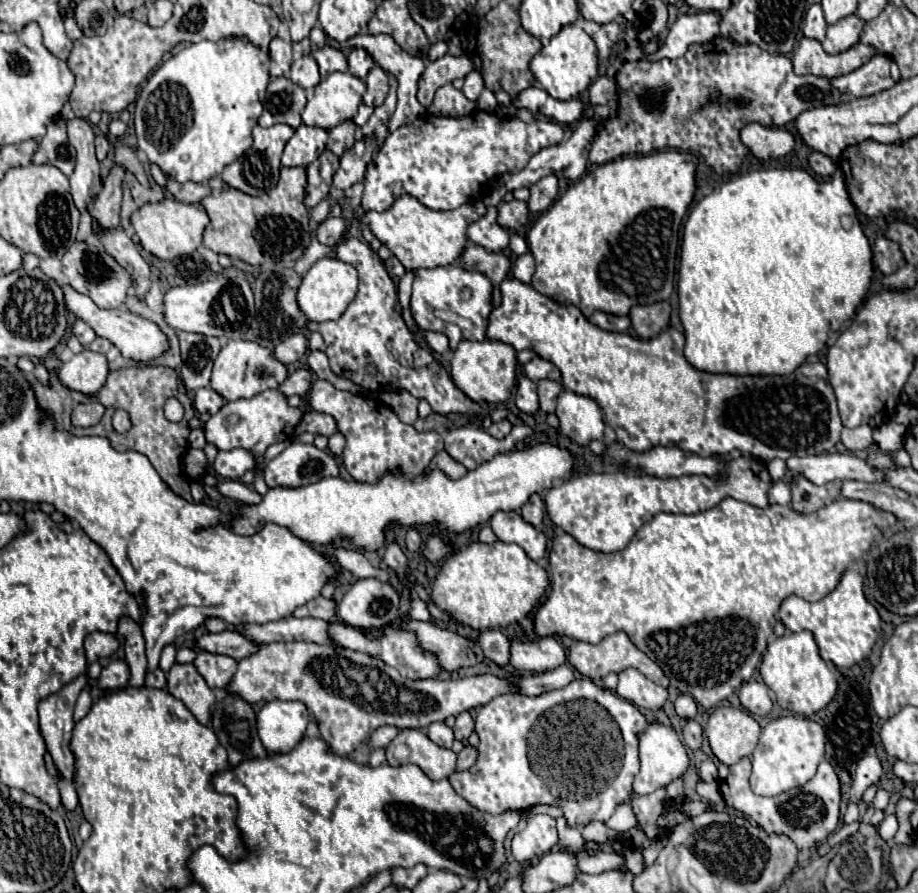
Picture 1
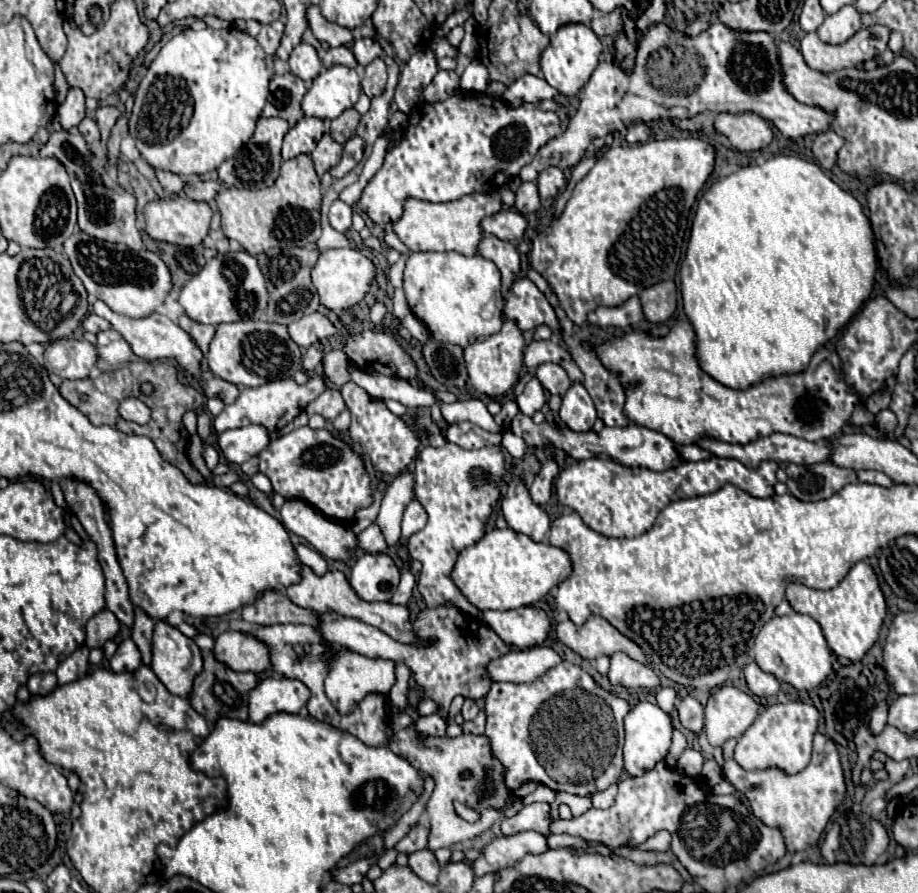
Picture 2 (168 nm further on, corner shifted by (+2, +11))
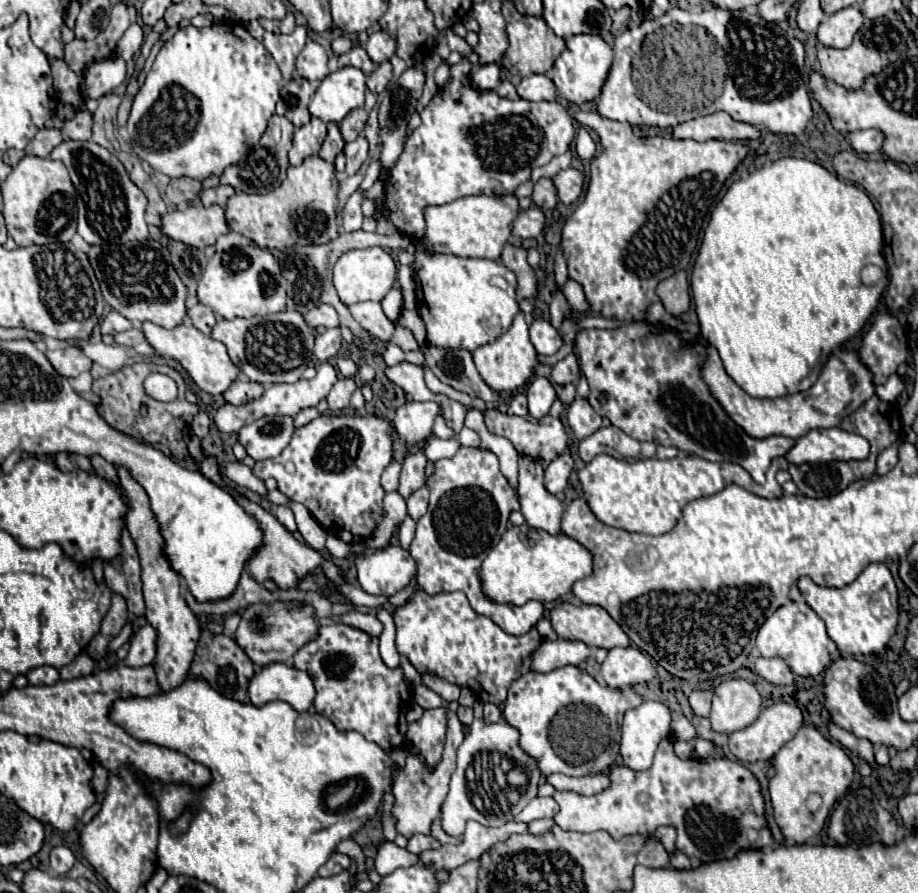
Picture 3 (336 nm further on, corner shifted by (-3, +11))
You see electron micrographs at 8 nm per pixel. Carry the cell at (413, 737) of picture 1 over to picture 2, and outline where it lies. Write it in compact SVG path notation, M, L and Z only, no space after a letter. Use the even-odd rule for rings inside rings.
M404 728L394 732L394 736L388 742L388 748L408 760L414 768L418 768L422 774L428 774L434 778L435 786L428 800L428 816L430 816L430 838L428 848L436 850L442 846L450 846L462 840L472 840L478 834L490 830L490 826L504 816L504 808L512 796L512 790L506 788L504 776L502 776L502 764L494 760L494 752L490 752L490 740L486 736L474 736L474 734L462 734L458 738L426 738L422 740L414 728ZM468 772L470 776L464 778L462 774ZM454 800L466 804L468 808L474 808L480 818L476 822L462 820L454 810Z

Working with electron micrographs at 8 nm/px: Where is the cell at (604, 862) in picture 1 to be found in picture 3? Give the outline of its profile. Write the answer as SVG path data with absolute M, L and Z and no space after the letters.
M543 818L543 820L533 820L533 822L529 824L529 832L535 834L535 836L543 836L543 834L549 832L551 828L553 828L553 820L547 820L547 818Z

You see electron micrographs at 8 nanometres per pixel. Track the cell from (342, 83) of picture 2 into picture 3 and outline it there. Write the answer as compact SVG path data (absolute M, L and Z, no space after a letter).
M339 68L325 76L309 104L309 112L323 122L341 122L353 108L363 106L366 90L366 76L359 68Z

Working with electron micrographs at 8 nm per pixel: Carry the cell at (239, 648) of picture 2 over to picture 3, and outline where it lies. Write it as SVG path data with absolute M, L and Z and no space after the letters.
M277 602L273 606L253 604L251 608L247 608L241 614L241 622L235 632L235 640L245 650L249 660L257 666L267 666L267 664L275 664L275 662L291 664L293 652L297 652L303 644L307 644L307 640L311 640L311 636L315 636L317 628L319 628L319 624L313 616L311 606L283 604L283 602Z

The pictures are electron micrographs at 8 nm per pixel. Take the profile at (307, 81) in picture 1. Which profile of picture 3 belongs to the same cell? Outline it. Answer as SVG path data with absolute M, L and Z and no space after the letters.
M307 40L305 48L297 56L297 72L299 72L299 76L303 76L311 82L321 82L329 74L327 54L321 44Z

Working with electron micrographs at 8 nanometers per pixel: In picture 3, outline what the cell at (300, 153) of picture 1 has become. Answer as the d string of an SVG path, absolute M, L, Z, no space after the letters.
M311 118L309 124L297 128L293 148L289 150L289 162L293 166L299 166L307 156L317 154L325 136L327 136L327 124L319 118Z

